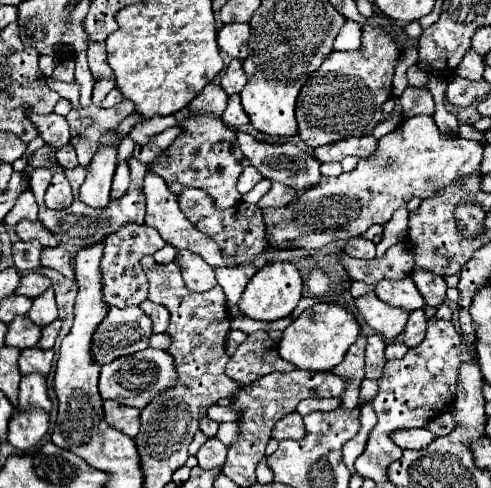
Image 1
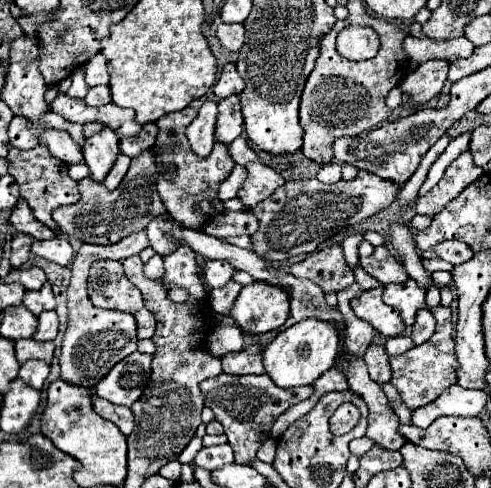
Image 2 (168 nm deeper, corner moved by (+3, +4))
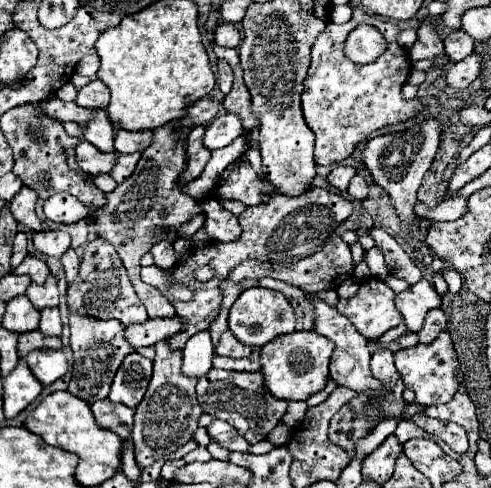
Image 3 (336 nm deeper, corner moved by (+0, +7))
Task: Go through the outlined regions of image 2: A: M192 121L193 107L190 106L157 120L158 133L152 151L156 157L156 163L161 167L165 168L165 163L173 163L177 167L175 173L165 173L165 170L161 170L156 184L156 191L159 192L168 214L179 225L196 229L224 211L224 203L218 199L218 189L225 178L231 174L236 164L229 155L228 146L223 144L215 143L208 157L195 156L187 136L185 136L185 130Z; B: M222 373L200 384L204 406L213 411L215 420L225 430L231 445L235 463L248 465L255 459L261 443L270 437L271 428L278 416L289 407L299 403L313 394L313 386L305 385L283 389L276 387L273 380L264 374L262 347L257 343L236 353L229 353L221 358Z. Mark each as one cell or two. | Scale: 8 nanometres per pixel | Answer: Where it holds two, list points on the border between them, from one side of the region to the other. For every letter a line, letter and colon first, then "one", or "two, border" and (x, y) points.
A: one
B: two, border (222, 372), (243, 374), (263, 374)

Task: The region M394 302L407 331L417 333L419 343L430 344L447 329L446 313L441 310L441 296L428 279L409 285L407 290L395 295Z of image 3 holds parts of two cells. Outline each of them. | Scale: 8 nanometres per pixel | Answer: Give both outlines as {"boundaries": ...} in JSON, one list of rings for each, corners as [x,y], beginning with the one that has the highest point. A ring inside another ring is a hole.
{"boundaries":[[[[428,279],[409,285],[407,290],[396,294],[396,309],[402,314],[407,331],[418,333],[422,329],[428,311],[441,308],[441,296],[435,292]]],[[[435,308],[428,311],[426,317],[424,317],[424,323],[422,329],[418,331],[417,336],[419,343],[430,344],[440,332],[447,329],[446,313],[441,308]]]]}

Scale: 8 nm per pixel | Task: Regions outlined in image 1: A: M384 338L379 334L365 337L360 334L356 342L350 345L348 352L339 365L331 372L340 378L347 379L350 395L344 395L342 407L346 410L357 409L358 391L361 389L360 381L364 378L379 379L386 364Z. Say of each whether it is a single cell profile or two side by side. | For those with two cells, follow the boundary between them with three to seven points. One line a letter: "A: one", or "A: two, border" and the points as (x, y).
A: two, border (367, 337), (364, 348), (365, 377)

